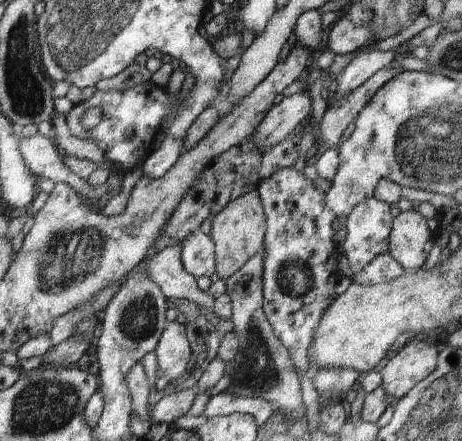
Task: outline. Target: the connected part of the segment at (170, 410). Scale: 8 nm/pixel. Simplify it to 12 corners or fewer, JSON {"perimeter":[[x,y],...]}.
{"perimeter":[[196,386],[164,395],[150,408],[151,424],[170,424],[190,412]]}

